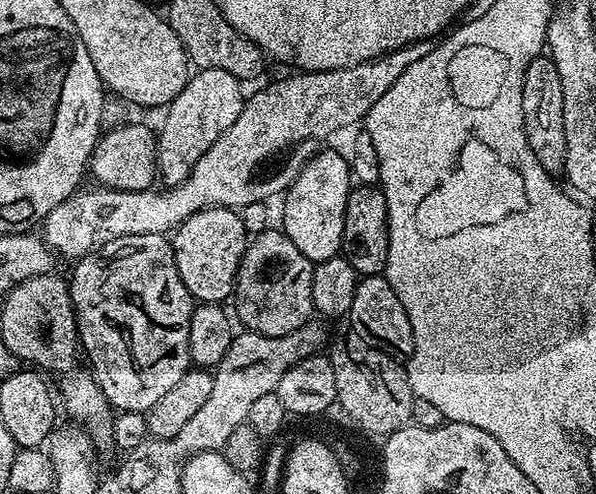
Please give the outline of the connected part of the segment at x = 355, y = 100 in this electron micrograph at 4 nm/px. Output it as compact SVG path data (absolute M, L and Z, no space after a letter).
M420 40L349 68L310 69L292 73L292 78L271 82L244 101L241 116L233 120L233 128L226 130L213 148L201 156L185 181L163 190L80 188L61 200L61 204L43 219L41 237L60 259L78 260L121 236L170 235L182 222L189 220L189 216L208 206L238 208L250 202L267 202L274 194L282 195L284 183L251 182L255 169L266 158L302 142L323 142L330 134L354 122L362 123L369 108L393 88L401 72L405 72L409 64L417 64L417 60L432 49L430 41Z

